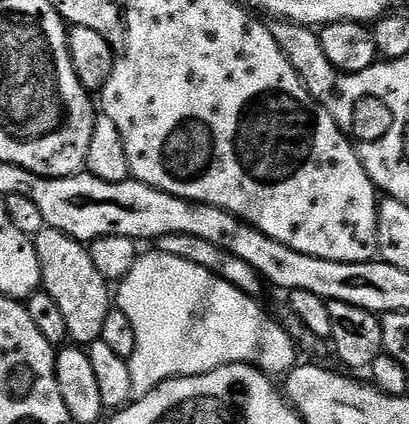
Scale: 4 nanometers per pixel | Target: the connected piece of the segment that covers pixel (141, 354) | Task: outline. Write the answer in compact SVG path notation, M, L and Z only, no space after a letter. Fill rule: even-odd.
M158 251L144 252L137 259L137 263L133 263L133 271L129 271L125 280L118 282L117 285L117 307L121 311L125 311L125 315L129 315L129 323L133 323L133 331L137 334L137 347L127 362L129 375L133 375L134 396L140 398L149 395L149 391L153 391L161 383L172 381L175 377L205 375L209 371L217 371L217 367L225 367L226 365L254 365L256 369L268 375L290 373L297 364L297 358L295 358L295 355L297 356L297 345L283 329L282 324L276 318L274 321L259 304L260 302L256 298L245 295L237 287L233 287L217 275L205 271L205 267L197 267L197 263L185 263L185 259L177 259L173 255L165 255Z

